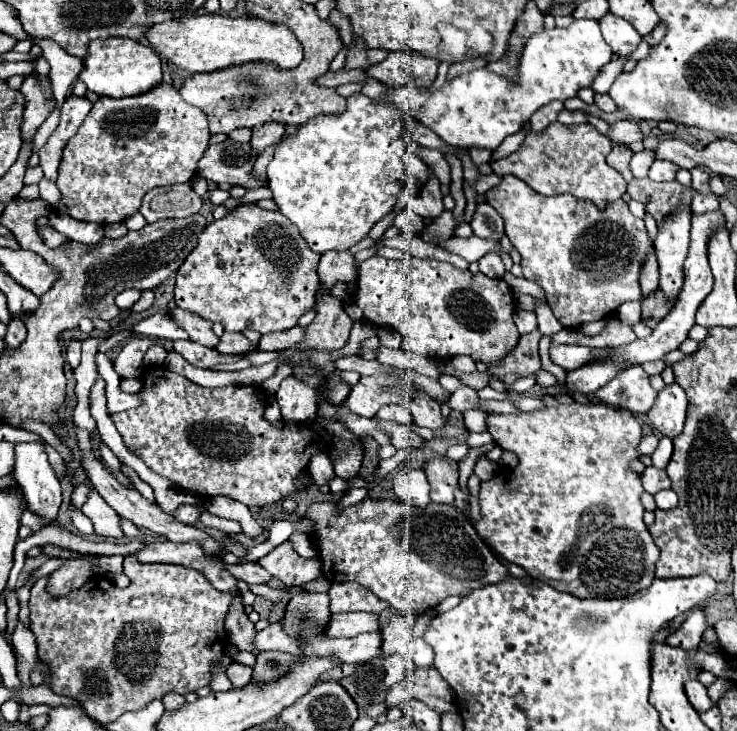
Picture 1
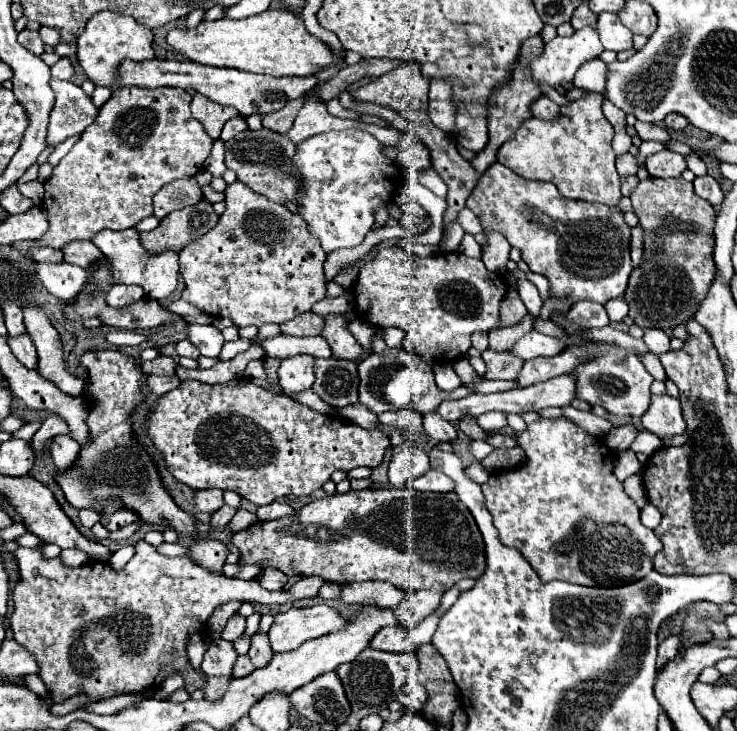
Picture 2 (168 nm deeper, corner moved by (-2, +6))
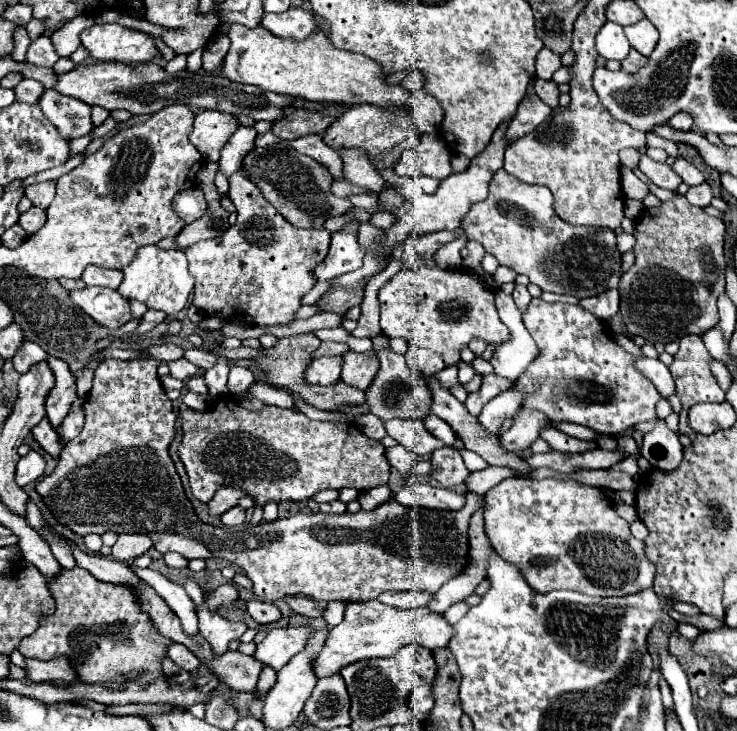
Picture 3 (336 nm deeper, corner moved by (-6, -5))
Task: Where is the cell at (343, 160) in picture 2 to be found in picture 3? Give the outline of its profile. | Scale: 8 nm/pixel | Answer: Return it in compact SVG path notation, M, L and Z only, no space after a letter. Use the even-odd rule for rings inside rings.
M352 220L346 222L342 230L332 232L330 252L316 268L318 280L332 280L340 274L360 268L360 260L364 260L364 248L358 244L358 226L360 222Z

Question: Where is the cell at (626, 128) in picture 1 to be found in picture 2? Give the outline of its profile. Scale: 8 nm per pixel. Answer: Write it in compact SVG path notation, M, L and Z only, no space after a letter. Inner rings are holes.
M636 121L634 129L636 129L636 133L640 135L640 139L652 139L652 141L662 141L662 143L670 139L668 131L666 131L664 127L660 127L660 125L654 125L654 123Z

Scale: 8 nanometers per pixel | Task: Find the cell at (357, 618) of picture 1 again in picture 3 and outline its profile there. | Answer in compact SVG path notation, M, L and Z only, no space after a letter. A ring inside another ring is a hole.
M290 626L290 628L274 628L268 636L258 644L254 658L262 664L272 666L276 672L290 662L292 656L300 654L308 640L316 634L312 626Z

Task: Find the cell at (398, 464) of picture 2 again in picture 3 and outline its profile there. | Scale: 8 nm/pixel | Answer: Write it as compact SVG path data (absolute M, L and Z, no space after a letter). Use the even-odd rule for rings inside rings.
M398 444L394 448L386 448L386 458L388 458L390 466L400 472L404 482L412 476L412 470L414 470L414 464L416 464L416 456L412 452L408 452L404 446Z

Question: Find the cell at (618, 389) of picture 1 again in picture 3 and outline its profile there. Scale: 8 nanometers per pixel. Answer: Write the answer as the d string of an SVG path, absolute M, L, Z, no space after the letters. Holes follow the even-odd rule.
M532 298L528 310L524 312L524 326L536 340L540 356L528 366L524 374L514 382L526 392L524 406L544 412L554 424L556 422L574 422L588 426L604 434L620 434L632 428L638 422L656 420L656 402L662 398L656 386L634 368L632 356L620 348L610 336L610 326L590 314L588 310L572 304L546 304L540 298Z

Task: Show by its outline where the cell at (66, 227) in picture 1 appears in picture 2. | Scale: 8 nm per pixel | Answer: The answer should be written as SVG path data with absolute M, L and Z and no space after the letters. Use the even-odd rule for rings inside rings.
M124 229L124 231L104 231L98 233L92 243L106 255L110 265L110 281L112 283L124 283L124 285L140 285L144 293L152 299L164 299L168 297L176 285L178 285L178 253L176 251L162 251L162 253L150 253L140 243L140 233L136 229Z

